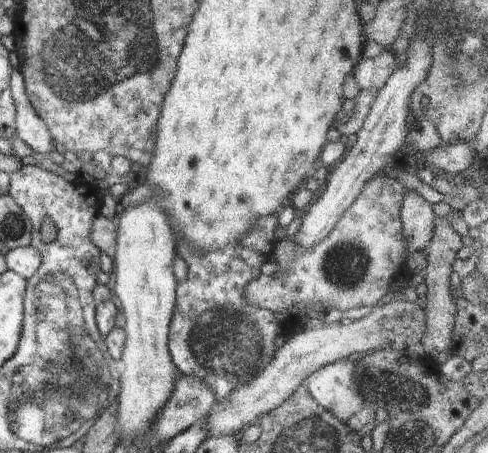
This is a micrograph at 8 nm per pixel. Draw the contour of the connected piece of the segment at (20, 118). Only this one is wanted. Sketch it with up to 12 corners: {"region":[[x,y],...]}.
{"region":[[19,68],[13,69],[15,134],[34,152],[57,147],[46,123],[26,96]]}

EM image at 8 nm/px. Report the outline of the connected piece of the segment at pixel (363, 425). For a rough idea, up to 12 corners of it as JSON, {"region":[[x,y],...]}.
{"region":[[359,357],[338,359],[305,378],[310,396],[352,432],[376,425]]}

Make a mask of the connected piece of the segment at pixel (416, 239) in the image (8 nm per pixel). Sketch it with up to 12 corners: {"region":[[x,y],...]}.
{"region":[[407,191],[400,218],[406,254],[430,246],[438,217]]}

